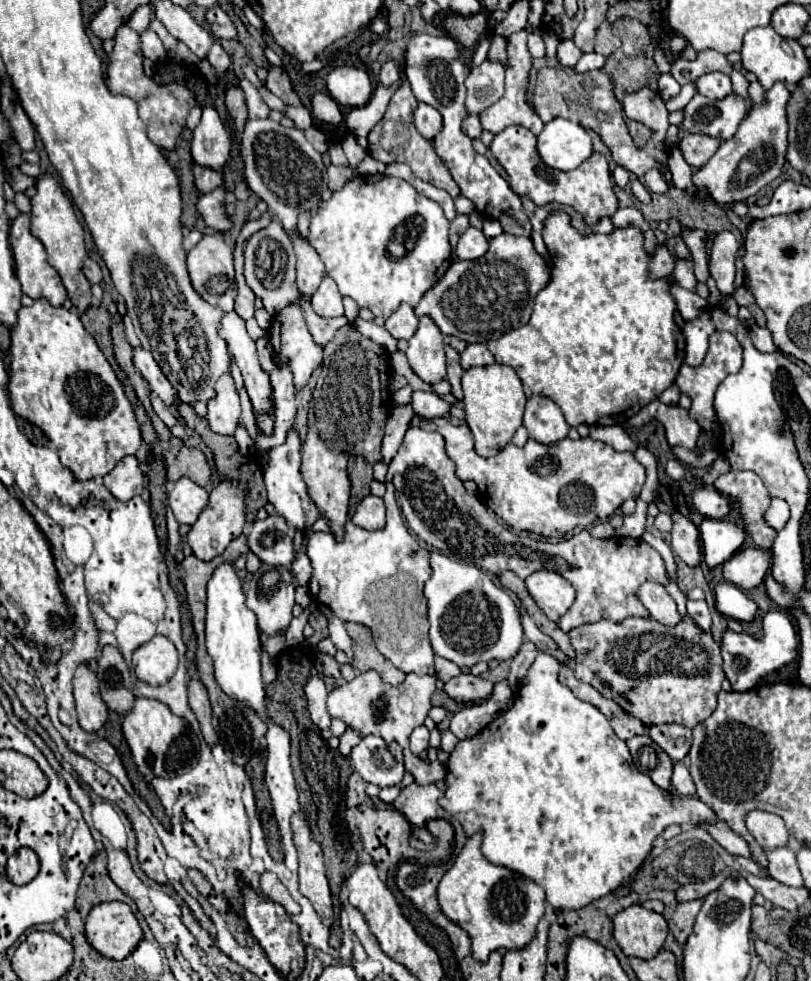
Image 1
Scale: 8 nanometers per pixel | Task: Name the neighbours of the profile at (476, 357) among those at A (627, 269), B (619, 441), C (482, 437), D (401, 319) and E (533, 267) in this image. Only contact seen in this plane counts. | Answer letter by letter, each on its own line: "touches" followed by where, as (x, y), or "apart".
A: touches (490, 352)
B: apart
C: touches (479, 365)
D: apart
E: touches (477, 341)

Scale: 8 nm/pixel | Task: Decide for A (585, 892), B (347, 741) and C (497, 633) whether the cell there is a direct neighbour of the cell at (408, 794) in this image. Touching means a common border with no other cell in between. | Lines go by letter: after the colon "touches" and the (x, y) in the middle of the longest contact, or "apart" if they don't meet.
A: touches (440, 797)
B: apart
C: apart

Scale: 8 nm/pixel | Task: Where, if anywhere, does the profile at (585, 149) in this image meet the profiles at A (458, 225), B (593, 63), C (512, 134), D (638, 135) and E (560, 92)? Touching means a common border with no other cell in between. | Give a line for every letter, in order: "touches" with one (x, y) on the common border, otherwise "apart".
A: apart
B: apart
C: touches (554, 169)
D: apart
E: touches (569, 121)

